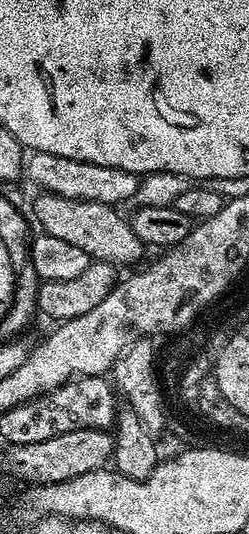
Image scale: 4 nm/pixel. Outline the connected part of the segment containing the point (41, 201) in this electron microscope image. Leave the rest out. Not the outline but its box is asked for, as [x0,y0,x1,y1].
[34,192,144,266]

